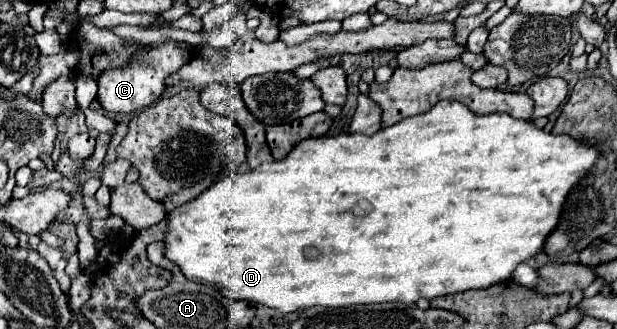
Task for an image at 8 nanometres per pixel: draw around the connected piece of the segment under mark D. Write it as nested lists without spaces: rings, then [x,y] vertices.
[[[439,101],[431,111],[407,117],[393,127],[381,129],[375,135],[343,133],[337,137],[317,137],[305,139],[293,147],[293,151],[283,161],[261,163],[253,171],[229,173],[221,181],[213,183],[193,201],[173,209],[169,217],[169,229],[165,235],[167,251],[165,257],[177,263],[185,277],[191,281],[211,283],[223,291],[229,299],[257,301],[261,305],[273,307],[281,313],[293,313],[313,305],[323,307],[349,307],[349,305],[367,305],[367,303],[417,303],[421,297],[435,299],[449,293],[469,291],[469,289],[487,289],[489,285],[511,279],[513,269],[519,263],[529,261],[545,245],[545,237],[553,233],[553,225],[561,219],[561,209],[569,189],[597,165],[597,149],[565,137],[565,133],[551,133],[533,125],[533,121],[517,121],[507,113],[495,115],[475,115],[465,105],[457,101]]]

